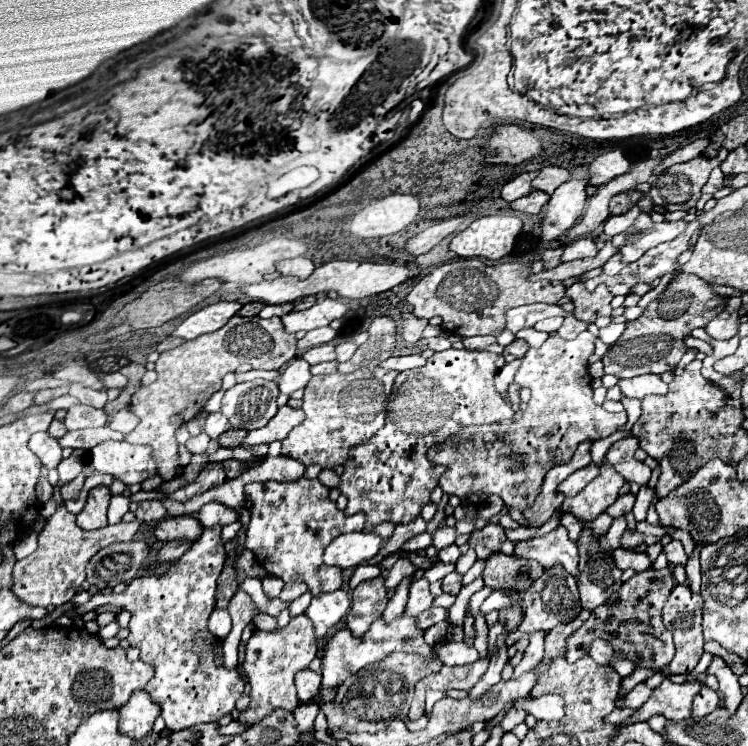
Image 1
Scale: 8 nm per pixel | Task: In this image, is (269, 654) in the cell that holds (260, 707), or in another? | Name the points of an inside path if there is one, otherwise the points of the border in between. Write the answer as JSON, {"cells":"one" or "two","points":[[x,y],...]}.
{"cells":"one","points":[[265,668]]}

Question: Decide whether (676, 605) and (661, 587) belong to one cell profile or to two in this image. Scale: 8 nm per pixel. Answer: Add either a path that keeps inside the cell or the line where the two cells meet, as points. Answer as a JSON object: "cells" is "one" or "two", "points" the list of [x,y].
{"cells":"two","points":[[666,669],[675,657],[676,650],[673,633],[668,631],[668,628],[663,624],[662,611],[676,583]]}

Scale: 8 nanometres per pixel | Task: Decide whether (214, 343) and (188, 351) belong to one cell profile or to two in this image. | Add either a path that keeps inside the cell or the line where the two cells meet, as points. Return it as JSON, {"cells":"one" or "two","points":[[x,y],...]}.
{"cells":"one","points":[[201,348]]}

